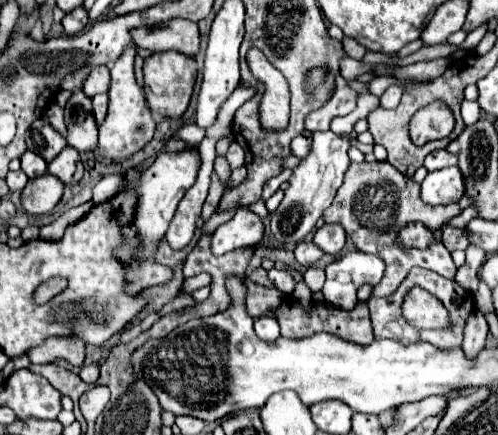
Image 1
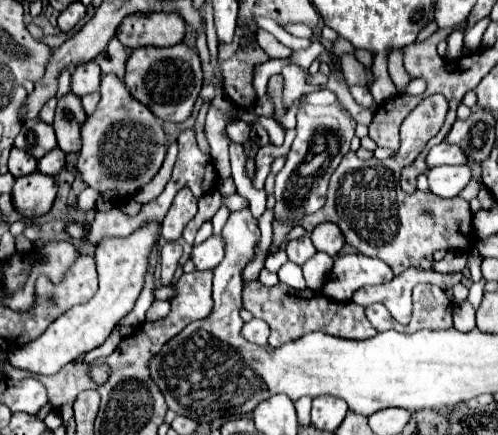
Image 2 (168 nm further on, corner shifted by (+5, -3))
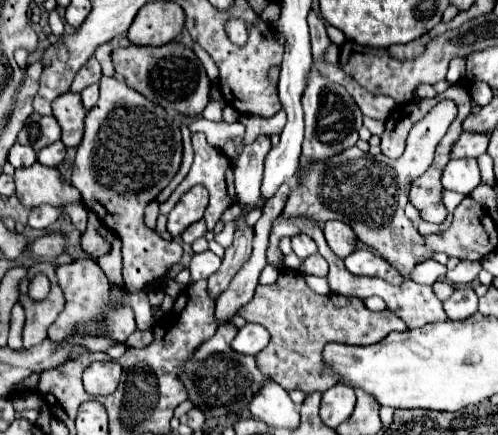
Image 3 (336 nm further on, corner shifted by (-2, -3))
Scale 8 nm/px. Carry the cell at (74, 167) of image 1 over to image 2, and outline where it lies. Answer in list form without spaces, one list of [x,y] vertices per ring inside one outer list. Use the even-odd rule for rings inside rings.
[[[59,147],[49,151],[43,159],[39,159],[39,165],[37,165],[41,173],[51,175],[51,177],[55,177],[63,167],[65,167],[65,153]]]

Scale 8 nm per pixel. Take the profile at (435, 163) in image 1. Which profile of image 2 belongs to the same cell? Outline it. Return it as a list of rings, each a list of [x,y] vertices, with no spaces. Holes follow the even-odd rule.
[[[441,143],[437,147],[433,147],[427,155],[427,167],[439,167],[439,165],[461,165],[461,163],[467,163],[465,155],[461,149],[457,149],[455,145],[449,145],[449,143]]]

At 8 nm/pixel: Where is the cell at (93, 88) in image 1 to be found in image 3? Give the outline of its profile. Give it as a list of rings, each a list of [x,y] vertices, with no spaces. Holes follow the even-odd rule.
[[[92,57],[92,59],[88,59],[88,61],[86,61],[86,65],[76,73],[76,77],[74,77],[74,81],[72,81],[70,91],[80,93],[80,91],[82,91],[82,89],[86,89],[88,85],[98,83],[98,81],[100,81],[100,77],[102,77],[100,65],[98,65],[98,61]]]

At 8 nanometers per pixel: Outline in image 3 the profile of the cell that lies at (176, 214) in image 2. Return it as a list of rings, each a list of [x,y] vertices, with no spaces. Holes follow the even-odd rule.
[[[196,185],[190,191],[186,191],[180,197],[180,201],[176,203],[176,207],[168,213],[168,225],[166,227],[172,233],[172,237],[182,235],[182,231],[186,227],[200,221],[206,205],[208,205],[208,189],[204,189],[202,185]]]

